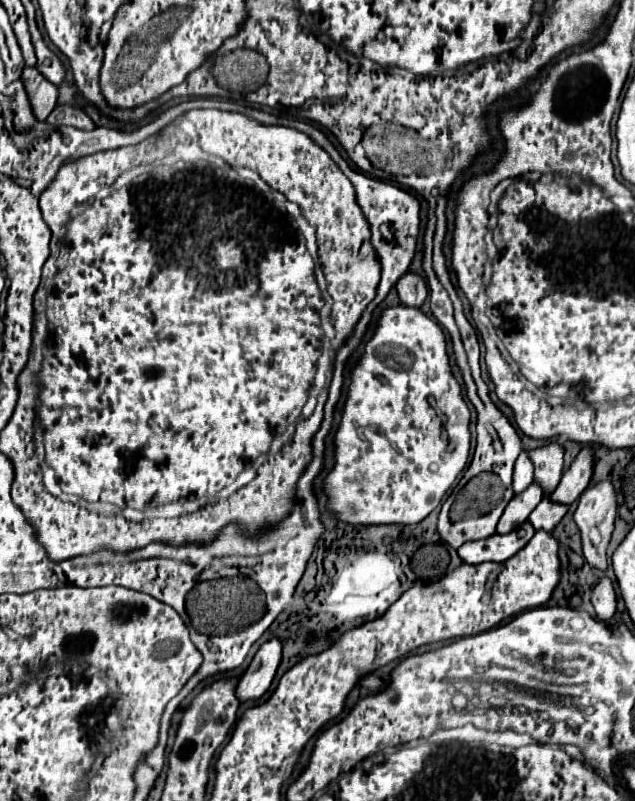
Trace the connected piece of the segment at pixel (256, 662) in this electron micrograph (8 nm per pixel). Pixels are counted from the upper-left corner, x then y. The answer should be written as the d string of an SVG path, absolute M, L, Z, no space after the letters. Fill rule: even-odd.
M273 637L259 647L251 665L247 667L247 671L239 681L239 689L237 689L239 701L259 699L271 687L275 671L281 663L281 651L283 651L283 643L279 637Z

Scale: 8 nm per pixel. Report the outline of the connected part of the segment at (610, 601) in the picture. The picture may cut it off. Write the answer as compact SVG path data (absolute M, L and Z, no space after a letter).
M599 585L593 589L593 595L591 595L591 603L593 603L593 609L597 613L599 619L611 619L615 609L617 609L617 599L615 599L615 591L611 585Z

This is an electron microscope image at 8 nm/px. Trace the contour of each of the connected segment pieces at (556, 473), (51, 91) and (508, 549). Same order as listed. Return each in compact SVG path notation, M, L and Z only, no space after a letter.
M547 443L529 451L529 457L535 465L535 481L543 487L543 491L553 491L563 473L563 445Z
M25 67L23 69L23 83L25 83L25 91L29 95L33 113L39 121L45 121L47 115L55 109L57 105L57 97L59 97L59 89L47 81L39 69L35 67Z
M525 521L515 533L509 533L509 535L495 533L483 541L469 541L467 545L461 545L457 553L465 563L471 563L471 565L477 565L483 561L507 561L527 545L533 533L535 533L533 525Z

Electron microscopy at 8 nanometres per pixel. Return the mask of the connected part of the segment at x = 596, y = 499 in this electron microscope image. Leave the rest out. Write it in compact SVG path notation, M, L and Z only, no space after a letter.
M609 479L599 481L597 485L583 491L579 505L575 509L575 523L577 523L577 527L581 531L581 539L583 539L583 557L595 569L607 569L605 551L607 551L611 533L613 533L615 517L617 517L617 497L615 497L615 487Z

